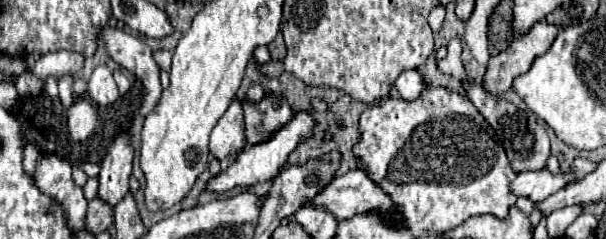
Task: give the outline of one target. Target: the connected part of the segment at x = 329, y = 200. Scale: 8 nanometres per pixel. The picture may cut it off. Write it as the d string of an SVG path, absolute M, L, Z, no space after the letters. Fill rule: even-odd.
M355 169L349 171L347 175L335 177L313 201L311 205L325 205L337 219L351 219L353 215L363 215L363 213L379 213L387 223L401 223L401 213L397 211L397 203L393 203L393 199L389 199L389 195L385 195L385 191L381 191L381 187L377 187L377 183L373 183L369 179L369 175L365 175L363 169Z

